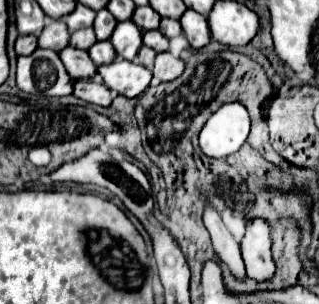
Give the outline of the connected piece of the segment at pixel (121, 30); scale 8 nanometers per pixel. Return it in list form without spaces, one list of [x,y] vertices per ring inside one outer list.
[[[122,21],[116,25],[112,37],[110,37],[110,43],[114,45],[116,49],[116,55],[122,57],[122,59],[136,59],[136,53],[142,45],[142,31],[132,23],[132,21]]]

